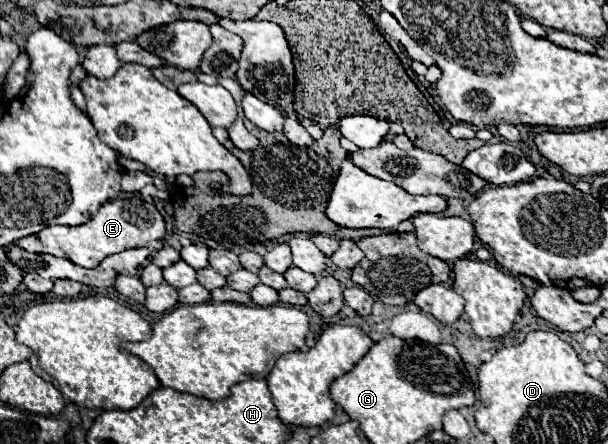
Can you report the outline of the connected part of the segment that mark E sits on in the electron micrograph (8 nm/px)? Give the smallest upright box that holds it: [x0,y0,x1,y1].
[16,196,166,268]

